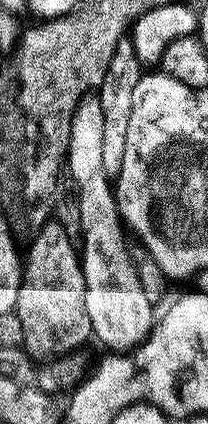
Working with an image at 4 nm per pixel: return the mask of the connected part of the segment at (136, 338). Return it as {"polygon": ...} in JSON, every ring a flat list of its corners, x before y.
{"polygon":[[95,94,83,95,72,116,70,130,70,144,68,145,65,162,75,180,79,194,79,222,83,238,81,249,82,268,84,270,85,301,87,314,91,318,92,335,109,347,113,352,124,351,125,344,140,345,149,337,155,325,155,306,143,291,143,284,139,281,136,263,131,258,127,246,128,235,117,208,116,193,112,181,107,176,103,165,103,108,100,97]]}

